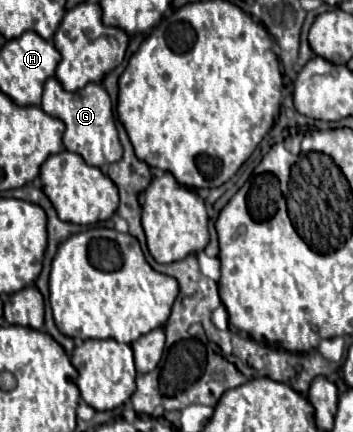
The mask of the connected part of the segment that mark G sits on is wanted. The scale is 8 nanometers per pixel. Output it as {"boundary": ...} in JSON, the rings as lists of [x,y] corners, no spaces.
{"boundary":[[[49,78],[49,82],[45,82],[41,108],[47,114],[63,120],[63,124],[65,124],[65,134],[63,134],[65,148],[69,152],[81,154],[89,166],[101,168],[101,166],[113,164],[121,158],[123,148],[121,148],[117,128],[115,128],[115,120],[113,120],[111,98],[101,84],[89,84],[77,92],[67,92],[59,84],[57,78]]]}

